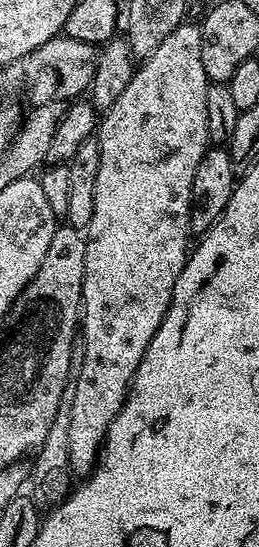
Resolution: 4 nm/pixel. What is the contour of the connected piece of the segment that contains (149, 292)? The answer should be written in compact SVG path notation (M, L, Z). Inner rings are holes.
M185 20L157 48L149 57L142 59L135 67L135 75L129 80L129 88L117 96L117 100L102 115L97 126L97 141L101 152L101 165L97 167L97 193L93 196L93 220L89 220L85 231L87 251L85 252L85 276L83 277L83 304L81 307L81 343L84 346L84 363L81 364L80 375L77 376L77 390L74 393L72 420L69 428L68 464L77 475L90 475L93 467L98 463L103 449L103 442L107 438L107 430L113 424L117 412L121 412L127 392L131 389L131 381L145 356L145 348L149 348L149 340L161 328L161 320L171 303L173 288L177 284L177 276L183 270L189 253L189 243L193 238L191 229L191 193L193 192L193 176L197 172L197 164L201 164L201 156L207 149L207 109L205 96L209 79L205 68L201 64L201 32L196 23Z

